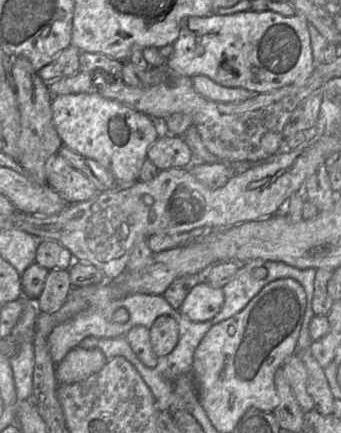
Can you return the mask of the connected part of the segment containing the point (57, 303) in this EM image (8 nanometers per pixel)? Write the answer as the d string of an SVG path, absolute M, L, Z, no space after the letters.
M68 270L49 271L44 288L35 304L40 313L52 313L66 301L72 289Z

